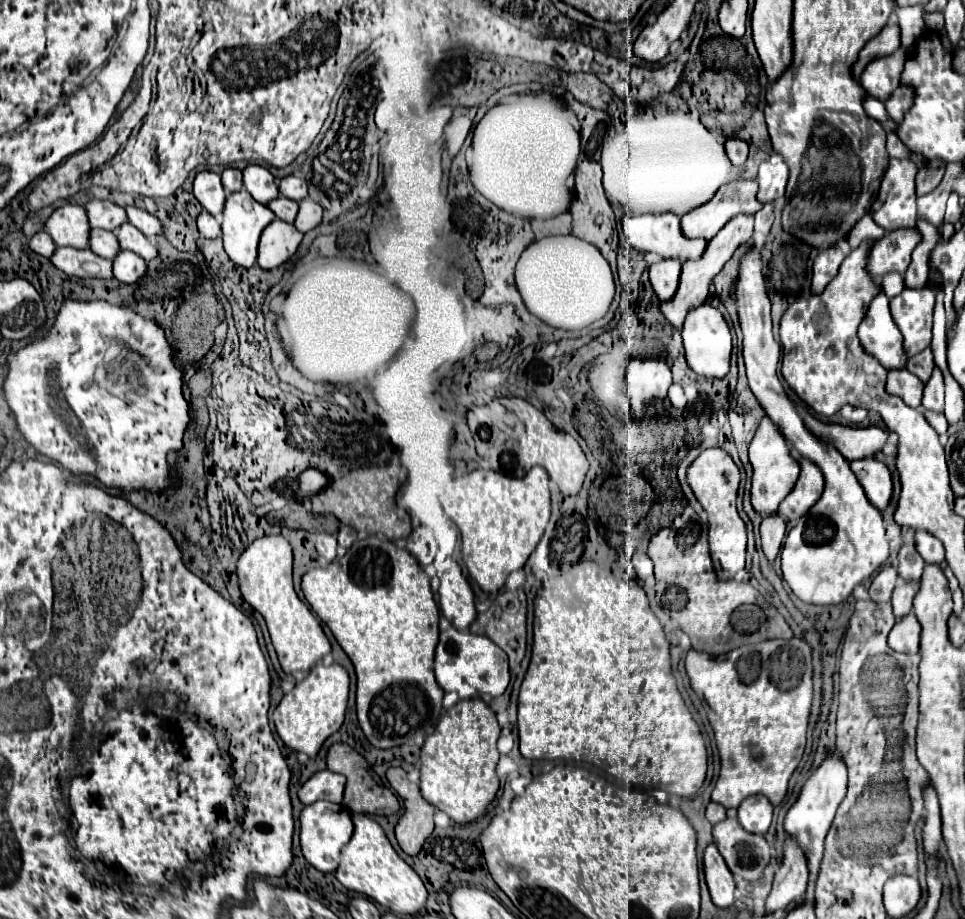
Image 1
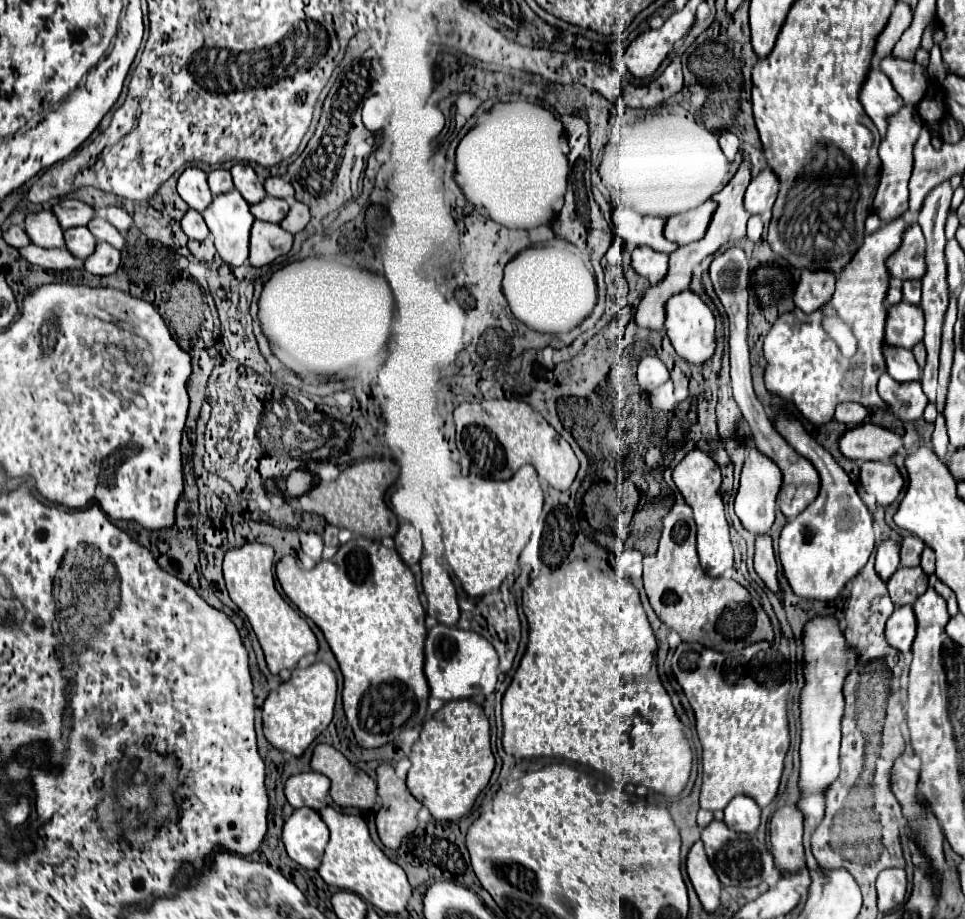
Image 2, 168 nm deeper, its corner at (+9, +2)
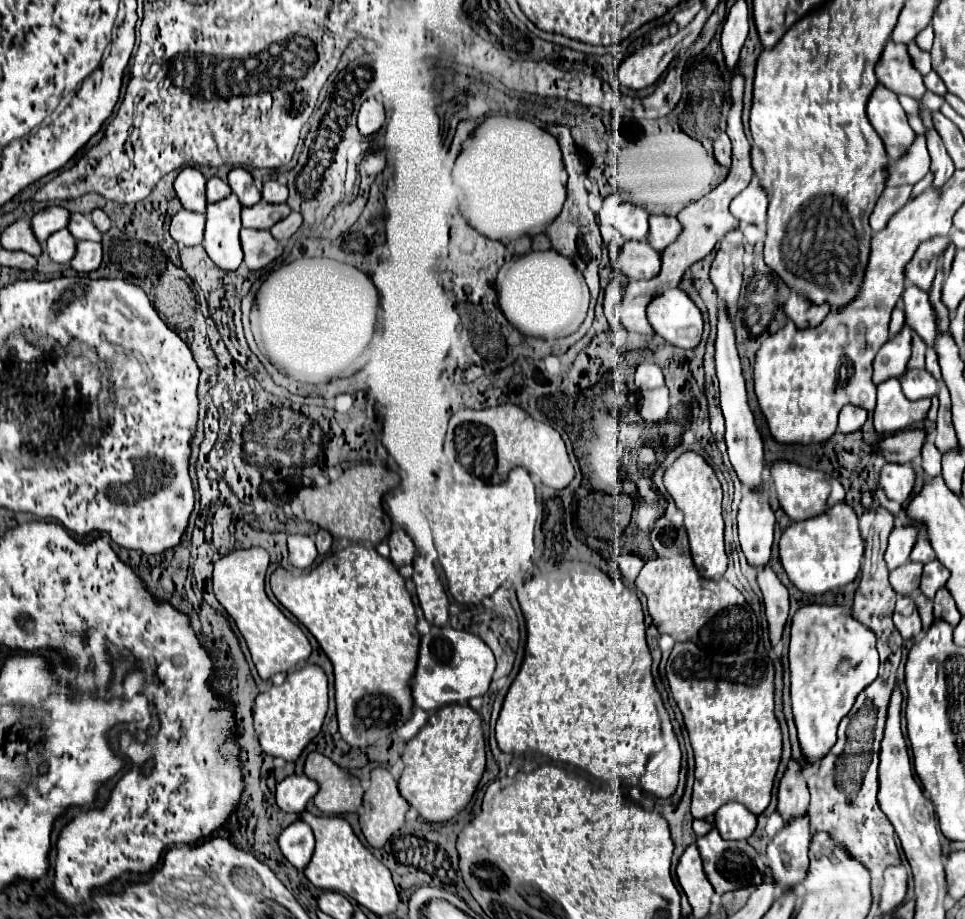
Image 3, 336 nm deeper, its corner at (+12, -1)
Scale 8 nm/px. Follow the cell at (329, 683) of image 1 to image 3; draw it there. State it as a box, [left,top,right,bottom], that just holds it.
[254,664,328,762]

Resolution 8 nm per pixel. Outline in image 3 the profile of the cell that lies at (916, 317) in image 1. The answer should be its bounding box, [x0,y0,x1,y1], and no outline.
[872,326,912,386]

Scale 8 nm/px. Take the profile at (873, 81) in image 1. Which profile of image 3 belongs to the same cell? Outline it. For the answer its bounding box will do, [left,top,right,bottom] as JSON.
[868,84,914,164]

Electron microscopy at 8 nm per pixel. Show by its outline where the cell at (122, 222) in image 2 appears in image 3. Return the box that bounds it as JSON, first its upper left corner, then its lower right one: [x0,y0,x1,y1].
[90,208,112,232]

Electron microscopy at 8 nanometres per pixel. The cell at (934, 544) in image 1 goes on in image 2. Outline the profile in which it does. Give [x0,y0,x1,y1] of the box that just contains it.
[921,547,935,575]

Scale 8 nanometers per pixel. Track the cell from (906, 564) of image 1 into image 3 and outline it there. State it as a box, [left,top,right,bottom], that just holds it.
[910,536,936,564]

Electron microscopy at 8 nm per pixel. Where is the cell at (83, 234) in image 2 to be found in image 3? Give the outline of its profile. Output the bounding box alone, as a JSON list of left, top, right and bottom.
[46,230,74,262]

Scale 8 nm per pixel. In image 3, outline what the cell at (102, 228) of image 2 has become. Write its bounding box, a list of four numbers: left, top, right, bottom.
[66,212,102,242]

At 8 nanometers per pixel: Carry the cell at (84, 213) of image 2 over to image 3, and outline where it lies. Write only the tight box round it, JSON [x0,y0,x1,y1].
[30,206,70,244]

